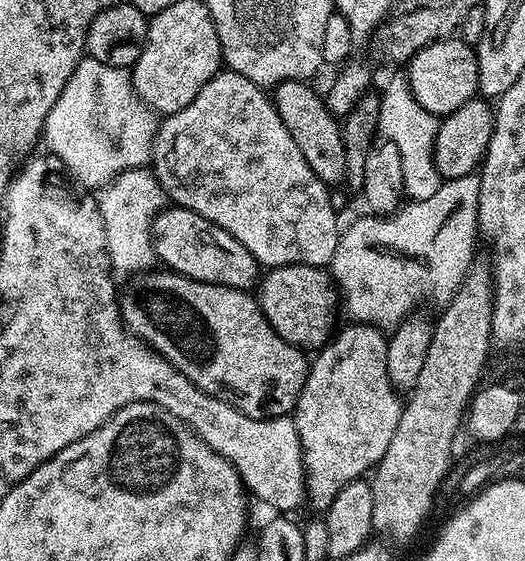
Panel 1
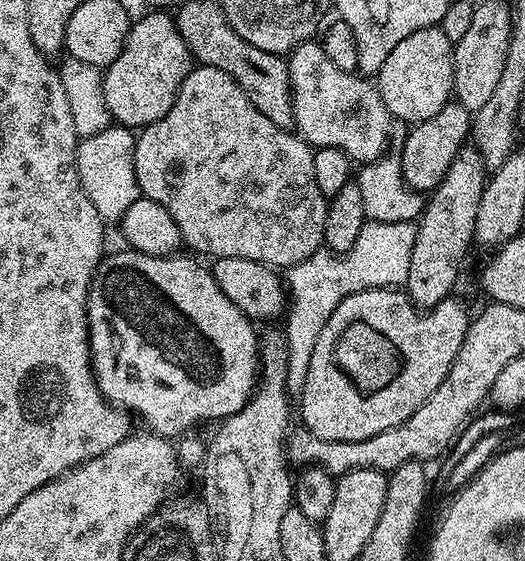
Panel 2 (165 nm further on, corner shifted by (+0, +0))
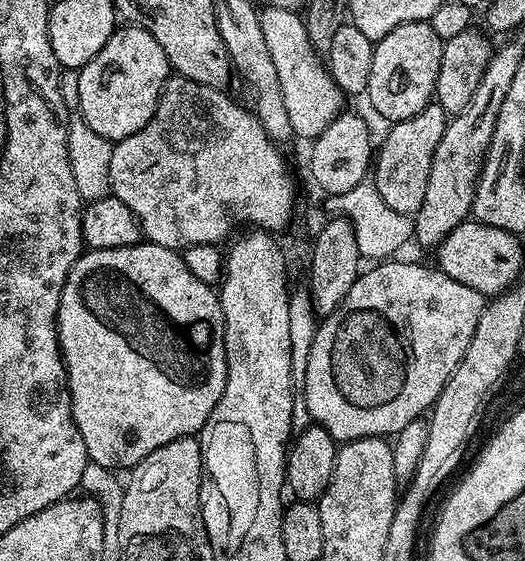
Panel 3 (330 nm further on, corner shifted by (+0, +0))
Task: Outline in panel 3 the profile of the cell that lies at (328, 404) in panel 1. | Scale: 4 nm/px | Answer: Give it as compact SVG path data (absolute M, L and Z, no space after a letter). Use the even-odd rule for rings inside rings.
M389 258L377 263L369 270L361 271L360 277L350 286L350 294L337 306L329 316L319 321L314 335L310 354L306 362L306 378L302 385L304 401L308 407L308 415L319 427L324 428L337 442L349 440L361 440L367 436L379 436L381 438L395 437L396 433L403 430L406 425L421 419L435 404L438 394L446 386L450 374L462 362L466 350L470 346L470 338L474 338L474 330L478 326L478 318L482 318L482 310L486 298L478 294L478 290L470 290L470 286L462 286L462 282L454 282L439 267L427 268L424 264L407 264L401 258Z

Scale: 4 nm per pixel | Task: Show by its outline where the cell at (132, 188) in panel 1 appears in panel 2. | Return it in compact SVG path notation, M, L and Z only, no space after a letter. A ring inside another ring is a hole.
M109 126L101 130L98 134L93 136L85 136L77 143L76 146L76 165L78 166L78 178L80 179L80 185L82 190L90 198L90 202L94 202L94 210L98 210L100 217L106 222L118 222L122 218L122 214L132 205L135 200L140 199L140 187L136 181L136 175L134 174L134 150L136 149L137 133L131 128L123 126Z

